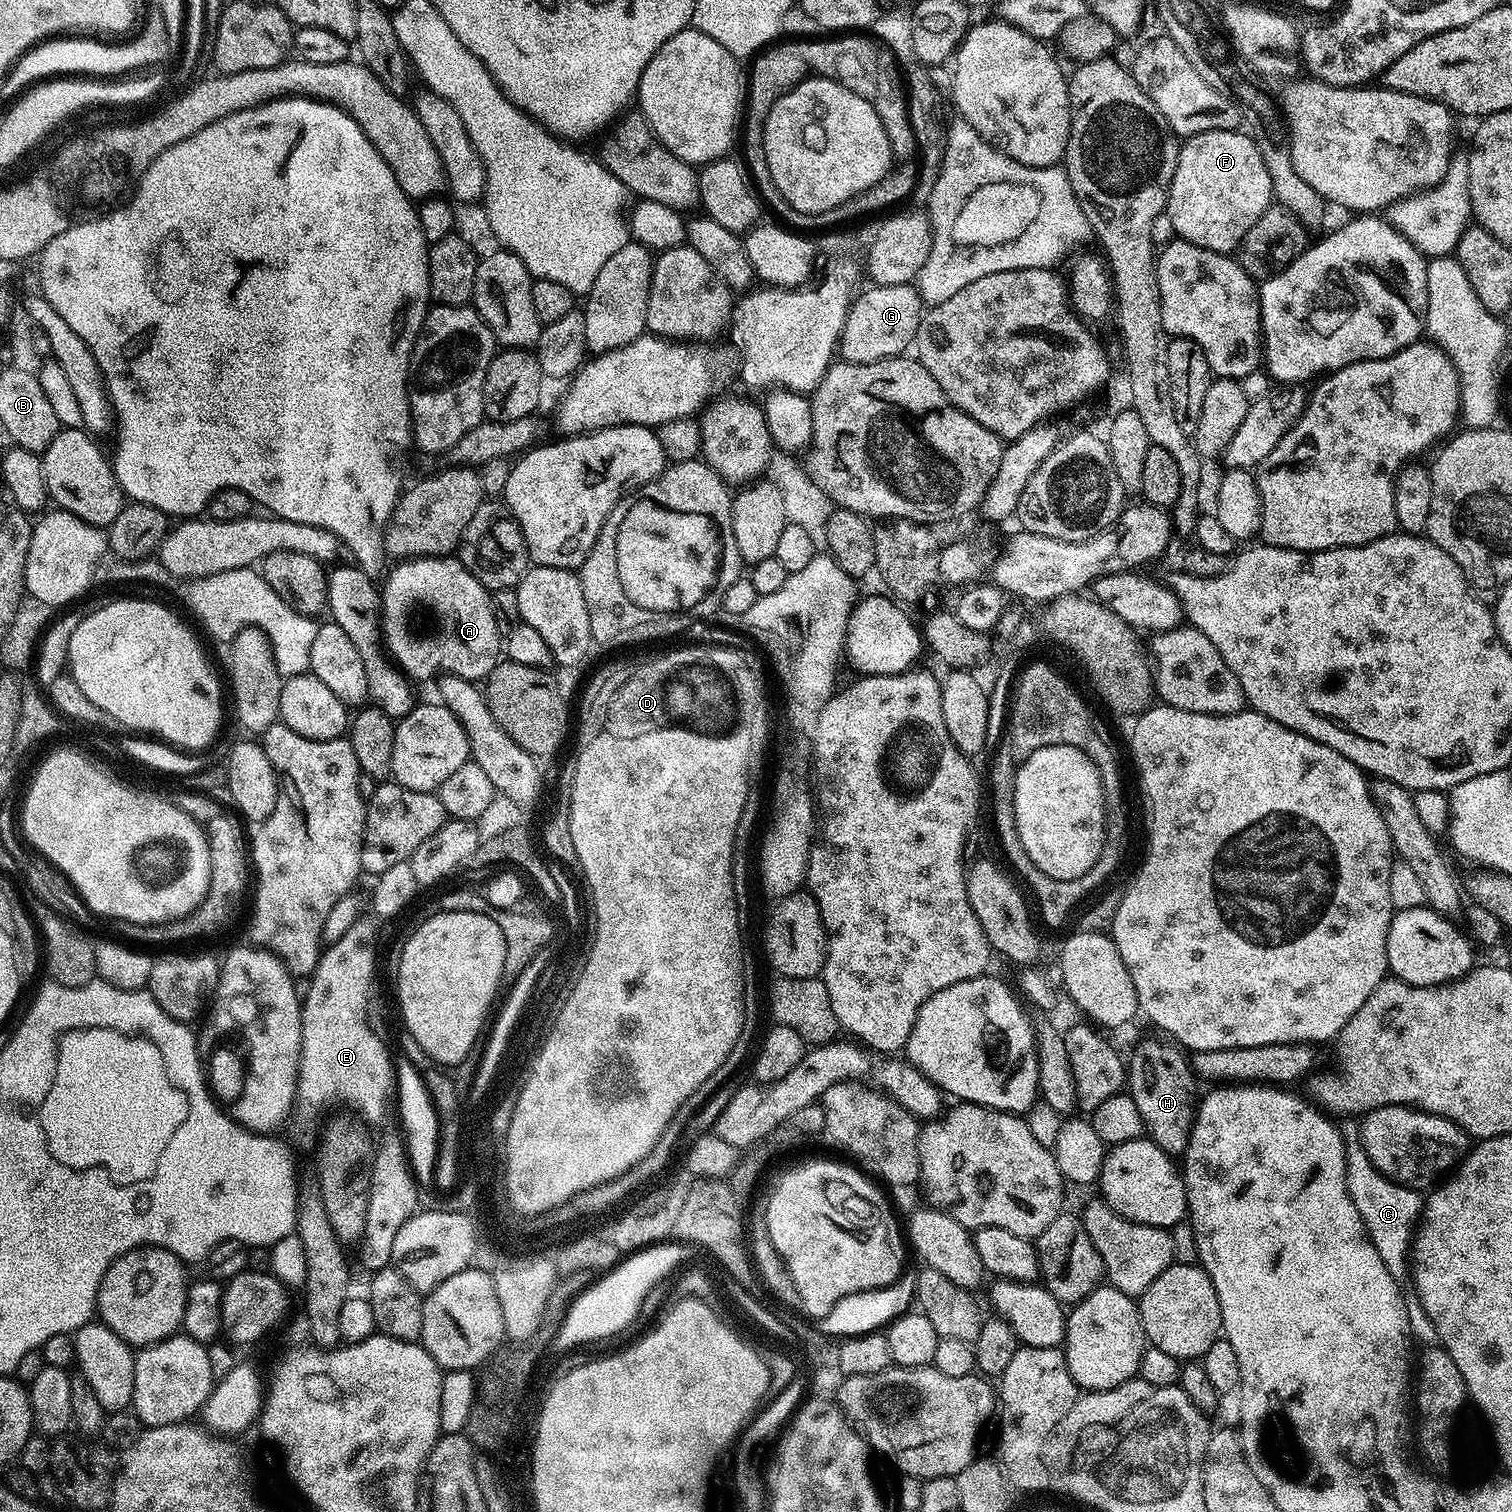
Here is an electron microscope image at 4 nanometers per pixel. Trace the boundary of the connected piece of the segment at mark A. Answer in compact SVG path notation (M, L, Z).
M451 555L393 563L382 580L380 626L387 655L413 681L428 680L438 672L480 682L502 660L502 634L494 622L492 597L461 560Z

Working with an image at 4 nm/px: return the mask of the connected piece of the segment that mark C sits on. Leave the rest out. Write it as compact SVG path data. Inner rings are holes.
M1356 1116L1343 1117L1338 1127L1344 1136L1346 1182L1350 1198L1386 1270L1390 1270L1394 1279L1401 1282L1407 1281L1410 1276L1410 1253L1414 1248L1416 1229L1422 1219L1425 1197L1417 1189L1402 1186L1386 1178L1386 1174L1376 1169L1360 1141L1360 1120Z

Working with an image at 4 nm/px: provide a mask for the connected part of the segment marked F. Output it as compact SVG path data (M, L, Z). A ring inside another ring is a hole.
M1206 130L1187 137L1180 145L1178 166L1168 191L1166 214L1172 223L1173 233L1179 239L1206 250L1232 254L1243 245L1246 234L1274 203L1270 170L1258 154L1258 146L1244 130Z

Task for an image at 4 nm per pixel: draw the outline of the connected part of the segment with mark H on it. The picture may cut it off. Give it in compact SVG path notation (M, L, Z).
M1156 1036L1138 1041L1132 1057L1127 1057L1126 1088L1134 1098L1134 1106L1138 1106L1138 1114L1142 1114L1147 1139L1153 1140L1163 1152L1183 1154L1192 1133L1192 1095L1198 1080L1185 1049L1171 1039Z

